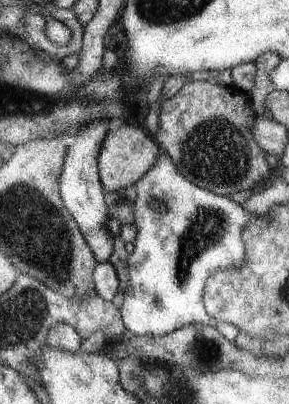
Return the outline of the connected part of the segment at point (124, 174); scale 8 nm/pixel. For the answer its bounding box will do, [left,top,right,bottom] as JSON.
[97,121,160,192]

